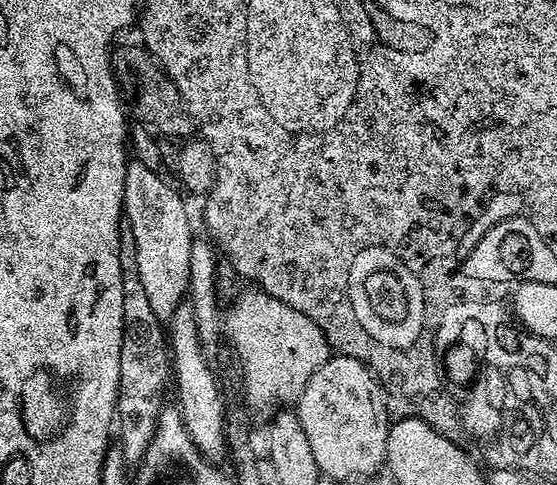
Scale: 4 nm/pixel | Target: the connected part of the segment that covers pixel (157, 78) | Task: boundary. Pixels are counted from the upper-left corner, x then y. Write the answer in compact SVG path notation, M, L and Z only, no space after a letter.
M141 45L117 47L112 51L113 73L118 75L119 81L124 85L132 83L134 96L130 108L134 110L133 117L147 126L161 137L186 138L191 135L194 124L189 117L181 100L177 86L169 80L167 74L155 58Z

